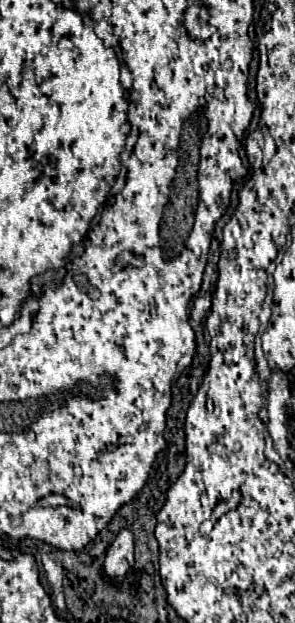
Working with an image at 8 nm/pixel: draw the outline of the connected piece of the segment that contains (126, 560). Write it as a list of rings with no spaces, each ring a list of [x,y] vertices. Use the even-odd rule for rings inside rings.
[[[120,530],[114,542],[106,552],[106,570],[108,574],[120,578],[134,565],[134,538],[128,530]]]

